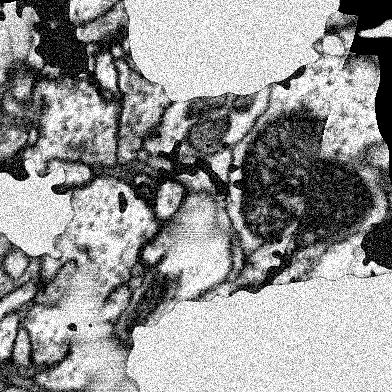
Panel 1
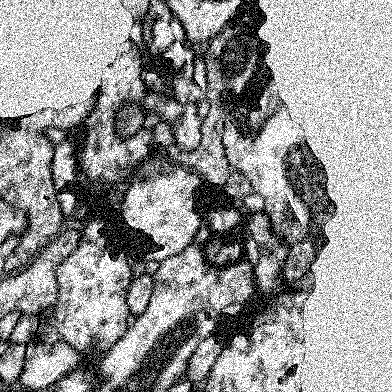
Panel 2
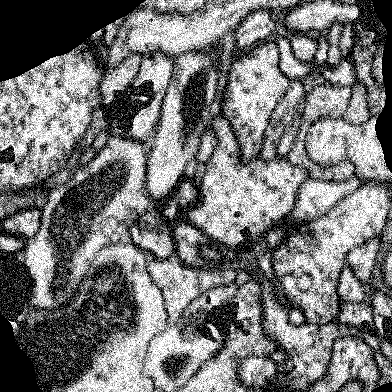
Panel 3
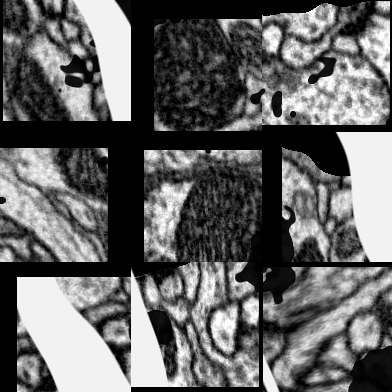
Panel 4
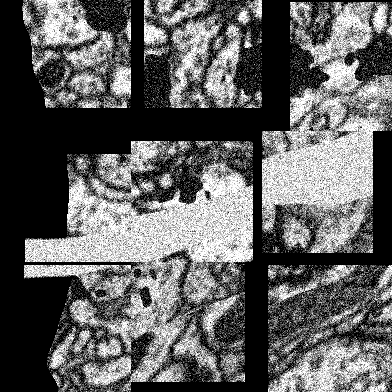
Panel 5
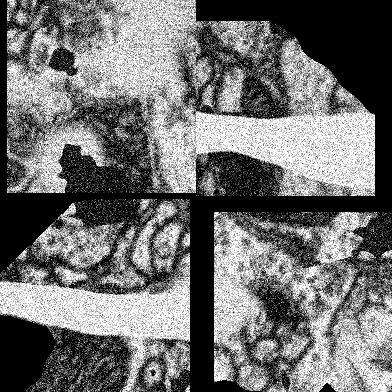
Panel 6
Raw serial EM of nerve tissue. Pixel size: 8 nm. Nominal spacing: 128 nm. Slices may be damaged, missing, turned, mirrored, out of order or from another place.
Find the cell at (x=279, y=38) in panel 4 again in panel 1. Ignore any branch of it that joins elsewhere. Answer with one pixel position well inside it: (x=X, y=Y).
(x=105, y=75)

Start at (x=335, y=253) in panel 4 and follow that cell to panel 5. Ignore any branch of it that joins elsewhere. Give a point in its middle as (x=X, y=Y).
(x=344, y=75)

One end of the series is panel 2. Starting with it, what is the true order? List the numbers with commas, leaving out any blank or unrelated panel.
2, 5, 3, 1, 6, 4

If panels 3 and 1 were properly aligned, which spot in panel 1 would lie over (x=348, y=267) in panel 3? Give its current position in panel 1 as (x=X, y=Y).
(x=40, y=128)

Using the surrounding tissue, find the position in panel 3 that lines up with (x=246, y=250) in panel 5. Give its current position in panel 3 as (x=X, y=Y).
(x=193, y=207)

